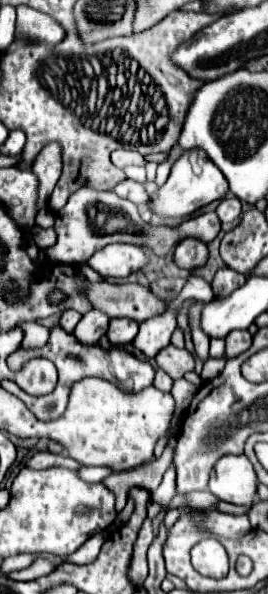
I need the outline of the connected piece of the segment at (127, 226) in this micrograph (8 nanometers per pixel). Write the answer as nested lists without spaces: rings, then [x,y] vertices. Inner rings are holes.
[[[91,186],[79,188],[77,192],[71,194],[69,202],[65,208],[61,208],[55,214],[55,232],[57,232],[57,242],[51,248],[39,250],[39,258],[45,262],[63,262],[63,264],[79,264],[85,262],[93,256],[93,252],[105,248],[107,244],[113,242],[127,242],[127,244],[137,244],[137,246],[147,246],[151,248],[151,254],[163,256],[169,252],[169,246],[173,242],[183,240],[185,236],[199,236],[205,242],[211,242],[221,230],[221,222],[217,212],[207,212],[201,216],[195,216],[187,222],[183,222],[177,228],[155,228],[149,224],[143,224],[137,212],[137,206],[129,200],[117,198],[113,192],[99,192]]]

